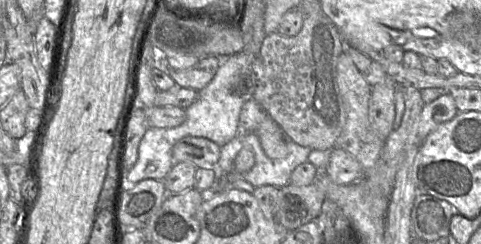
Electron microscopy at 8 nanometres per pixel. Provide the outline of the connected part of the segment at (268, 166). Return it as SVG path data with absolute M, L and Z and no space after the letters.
M283 131L282 136L288 150L282 159L270 159L262 147L253 149L254 165L244 175L244 179L255 188L264 185L282 188L288 185L293 170L308 161L312 150L296 144Z

